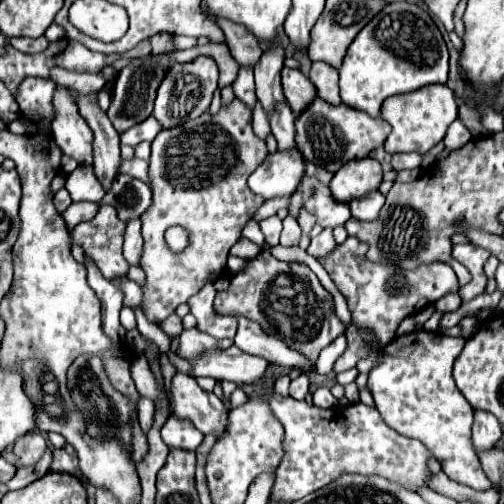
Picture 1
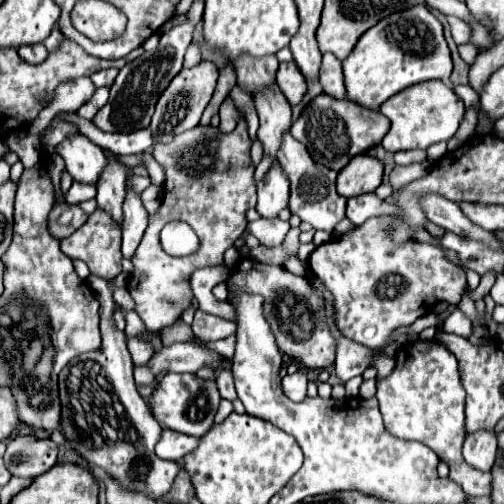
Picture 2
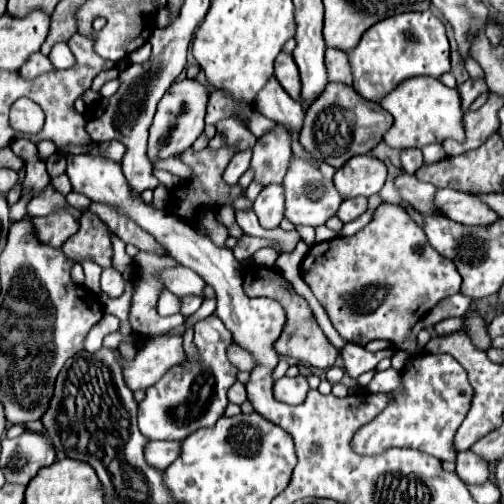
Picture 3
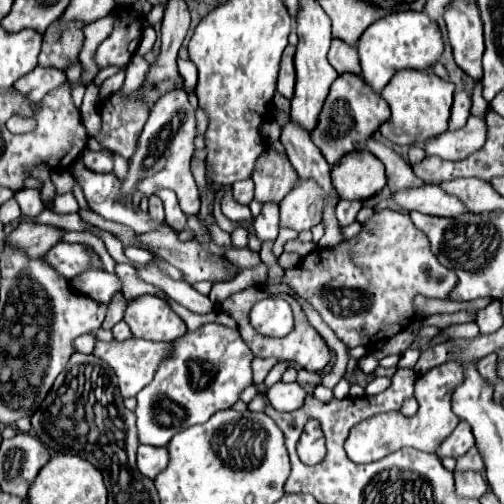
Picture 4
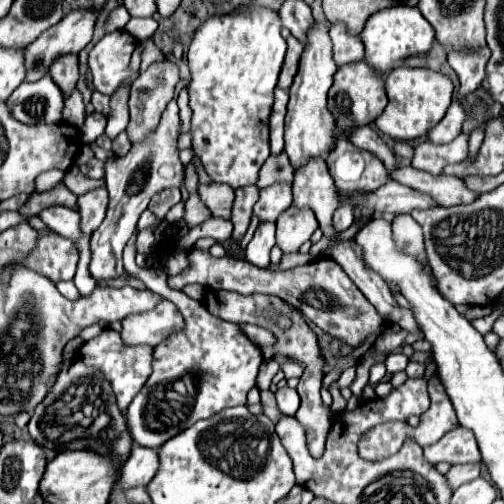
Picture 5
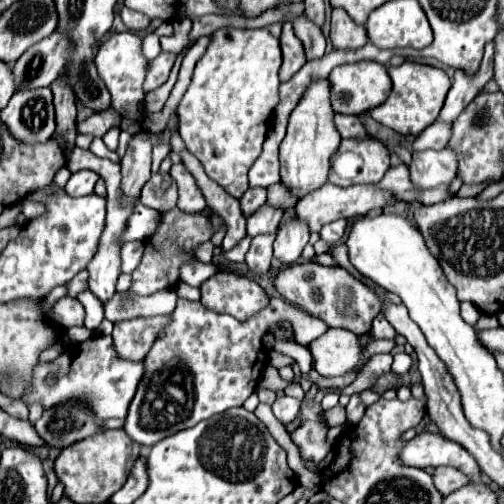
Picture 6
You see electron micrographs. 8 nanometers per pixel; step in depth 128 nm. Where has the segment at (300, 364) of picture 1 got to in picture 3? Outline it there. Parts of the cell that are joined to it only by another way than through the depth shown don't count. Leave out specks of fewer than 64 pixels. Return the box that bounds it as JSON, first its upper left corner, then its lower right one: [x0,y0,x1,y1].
[162,266,206,298]

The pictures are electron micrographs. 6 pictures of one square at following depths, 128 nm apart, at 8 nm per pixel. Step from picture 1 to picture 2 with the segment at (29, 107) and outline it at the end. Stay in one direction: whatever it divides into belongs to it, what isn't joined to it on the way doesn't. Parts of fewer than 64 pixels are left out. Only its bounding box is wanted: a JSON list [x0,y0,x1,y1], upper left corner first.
[58,112,154,156]

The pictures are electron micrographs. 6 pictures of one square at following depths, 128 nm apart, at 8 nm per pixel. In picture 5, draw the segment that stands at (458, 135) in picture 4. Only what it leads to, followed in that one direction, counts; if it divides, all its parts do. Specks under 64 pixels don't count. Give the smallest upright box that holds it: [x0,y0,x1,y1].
[412,132,468,176]

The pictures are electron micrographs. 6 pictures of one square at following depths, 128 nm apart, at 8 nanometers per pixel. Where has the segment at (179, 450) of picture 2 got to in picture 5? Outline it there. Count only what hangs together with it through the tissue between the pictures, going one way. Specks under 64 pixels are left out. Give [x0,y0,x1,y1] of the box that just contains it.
[122,444,158,488]

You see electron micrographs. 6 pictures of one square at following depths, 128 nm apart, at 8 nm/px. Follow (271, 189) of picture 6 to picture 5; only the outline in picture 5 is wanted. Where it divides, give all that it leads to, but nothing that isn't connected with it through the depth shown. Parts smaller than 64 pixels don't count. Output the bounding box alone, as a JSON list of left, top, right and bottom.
[256,151,294,188]

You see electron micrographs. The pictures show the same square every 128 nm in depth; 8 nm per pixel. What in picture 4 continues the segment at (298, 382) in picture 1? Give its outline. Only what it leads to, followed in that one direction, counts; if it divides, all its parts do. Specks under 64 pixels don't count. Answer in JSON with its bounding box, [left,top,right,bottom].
[266,382,306,412]

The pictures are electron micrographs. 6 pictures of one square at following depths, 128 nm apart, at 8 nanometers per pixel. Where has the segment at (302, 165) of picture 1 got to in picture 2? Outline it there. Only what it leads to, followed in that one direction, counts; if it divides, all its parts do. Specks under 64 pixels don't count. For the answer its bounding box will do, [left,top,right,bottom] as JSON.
[256,162,290,218]

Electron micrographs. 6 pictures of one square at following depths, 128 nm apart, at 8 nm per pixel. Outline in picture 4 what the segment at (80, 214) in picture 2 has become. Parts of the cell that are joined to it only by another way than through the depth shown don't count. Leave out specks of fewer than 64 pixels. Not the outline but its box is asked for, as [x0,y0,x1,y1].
[8,222,64,258]

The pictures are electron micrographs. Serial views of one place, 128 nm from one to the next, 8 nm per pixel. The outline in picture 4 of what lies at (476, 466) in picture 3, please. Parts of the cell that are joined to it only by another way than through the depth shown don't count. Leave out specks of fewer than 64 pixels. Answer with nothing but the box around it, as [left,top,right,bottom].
[454,472,488,498]

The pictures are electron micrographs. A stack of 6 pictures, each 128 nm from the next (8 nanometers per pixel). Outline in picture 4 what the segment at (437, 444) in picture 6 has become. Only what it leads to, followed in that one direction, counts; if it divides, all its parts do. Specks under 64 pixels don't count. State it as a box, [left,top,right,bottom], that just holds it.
[438,420,474,458]

